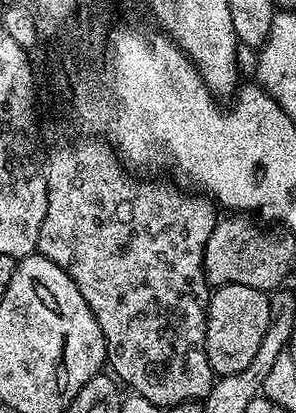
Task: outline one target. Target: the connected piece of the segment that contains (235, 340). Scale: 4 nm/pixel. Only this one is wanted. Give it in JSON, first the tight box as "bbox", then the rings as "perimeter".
{"bbox":[207,285,271,377],"perimeter":[[[220,285],[210,294],[207,303],[207,354],[212,374],[224,377],[237,375],[253,363],[261,339],[269,327],[271,298],[264,290],[244,285]]]}

